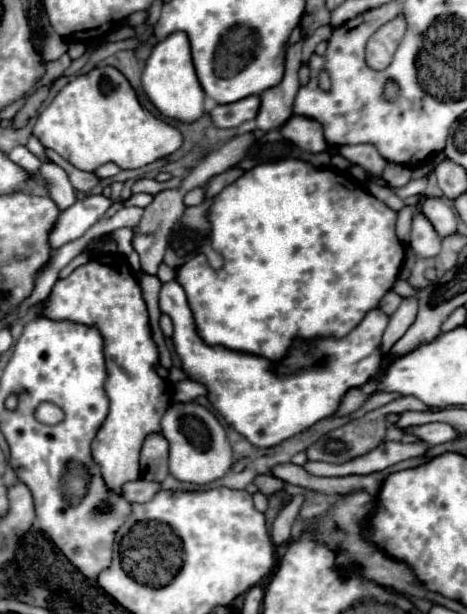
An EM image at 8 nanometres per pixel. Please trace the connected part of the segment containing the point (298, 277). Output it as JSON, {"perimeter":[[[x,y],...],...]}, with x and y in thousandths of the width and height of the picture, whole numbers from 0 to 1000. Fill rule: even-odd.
{"perimeter":[[[617,257],[617,261],[600,261],[600,264],[574,264],[574,267],[552,267],[540,277],[531,277],[522,287],[510,290],[510,296],[484,303],[463,322],[458,332],[445,345],[445,355],[454,362],[454,404],[475,414],[480,420],[480,433],[458,440],[437,414],[424,414],[420,420],[411,420],[407,427],[398,427],[394,433],[385,433],[377,440],[377,456],[390,463],[390,469],[398,472],[407,502],[415,505],[415,521],[424,524],[424,544],[433,544],[433,550],[441,550],[441,557],[458,560],[475,560],[493,570],[518,570],[531,577],[561,577],[565,583],[604,583],[604,577],[612,577],[612,564],[621,564],[621,557],[642,547],[642,550],[672,550],[681,544],[715,544],[719,550],[728,550],[732,544],[745,544],[758,531],[767,531],[767,524],[797,505],[809,498],[814,485],[839,469],[852,440],[861,433],[865,423],[865,404],[848,388],[848,345],[835,342],[822,329],[809,329],[801,319],[784,316],[771,303],[749,300],[737,287],[707,280],[707,277],[681,277],[668,267],[651,264],[651,261],[634,261],[634,257]]]}

